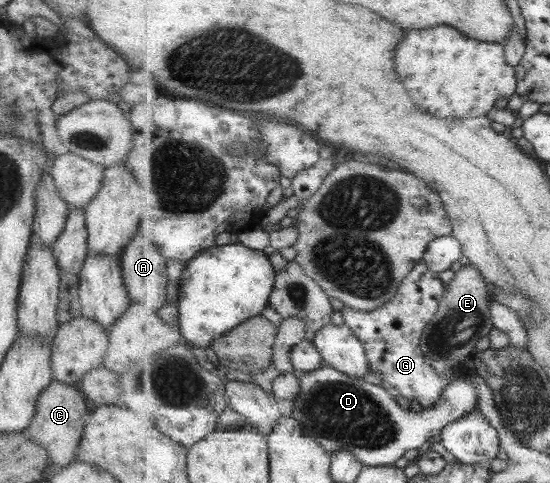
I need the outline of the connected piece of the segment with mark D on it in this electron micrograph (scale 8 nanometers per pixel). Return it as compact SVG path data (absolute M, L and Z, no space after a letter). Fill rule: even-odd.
M328 365L314 371L294 372L300 377L302 392L294 401L292 413L306 427L306 435L321 443L330 454L352 451L364 466L370 467L394 466L406 451L425 449L436 435L441 435L444 427L477 409L479 402L472 379L476 370L451 381L435 407L416 413L399 405L384 387L353 378Z

